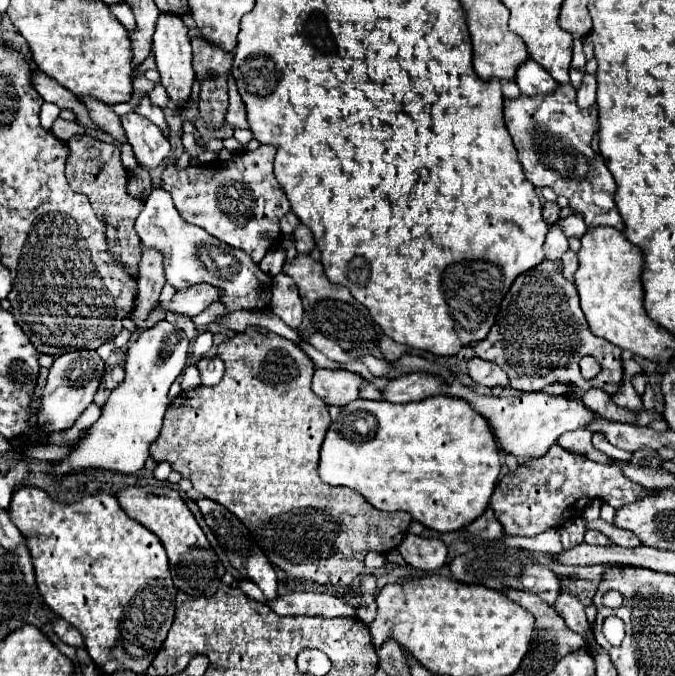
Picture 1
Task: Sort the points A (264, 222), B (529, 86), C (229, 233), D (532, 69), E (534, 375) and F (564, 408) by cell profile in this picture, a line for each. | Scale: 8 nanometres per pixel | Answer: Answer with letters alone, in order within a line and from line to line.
A C
B D
E
F

